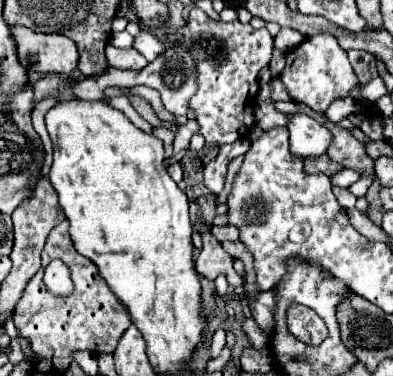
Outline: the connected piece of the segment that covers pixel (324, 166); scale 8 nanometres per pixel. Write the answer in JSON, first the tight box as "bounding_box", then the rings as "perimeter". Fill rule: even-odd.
{"bounding_box":[304,156,342,176],"perimeter":[[[328,156],[322,158],[306,158],[304,160],[304,172],[312,174],[312,172],[322,172],[326,176],[332,176],[334,172],[338,172],[342,166],[336,166],[334,162],[330,162]]]}

